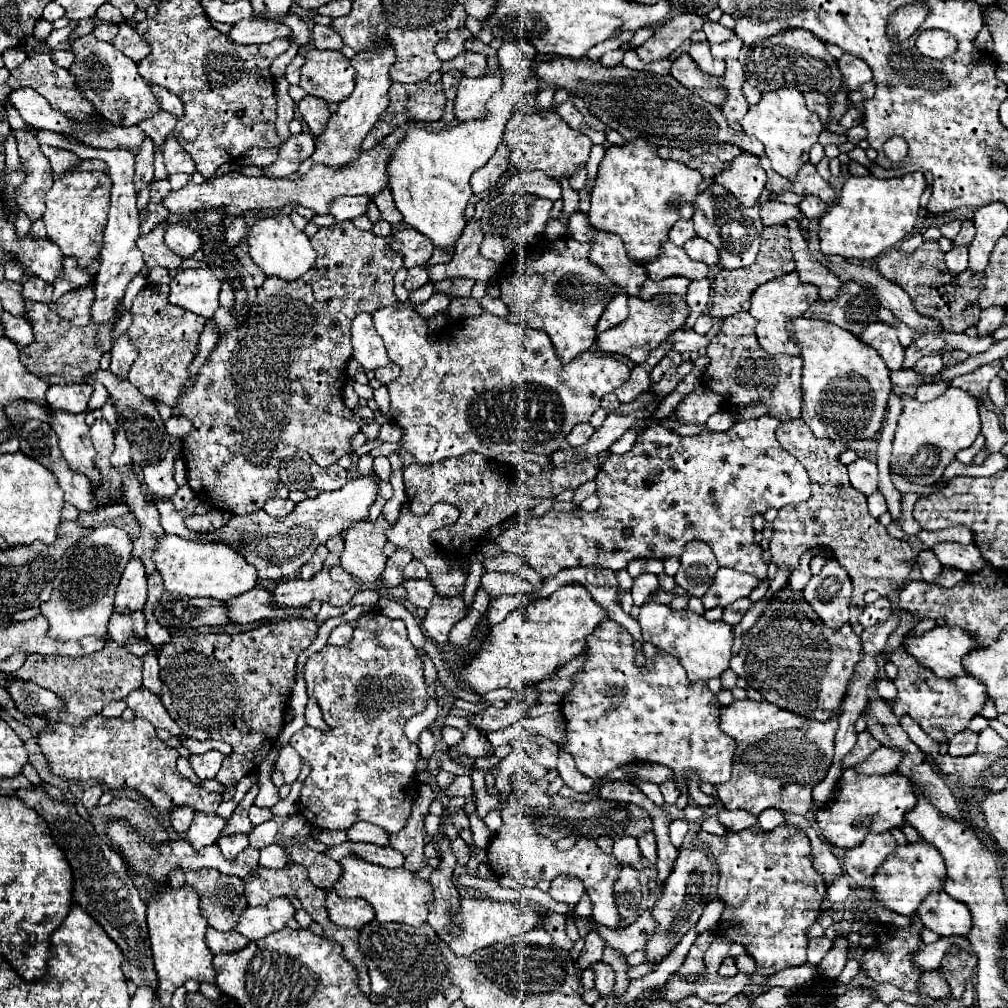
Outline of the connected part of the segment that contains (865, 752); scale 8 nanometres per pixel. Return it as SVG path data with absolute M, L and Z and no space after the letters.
M862 731L858 735L858 741L856 741L856 747L842 759L842 767L854 767L858 763L862 763L872 751L880 749L880 743L868 733L868 731Z

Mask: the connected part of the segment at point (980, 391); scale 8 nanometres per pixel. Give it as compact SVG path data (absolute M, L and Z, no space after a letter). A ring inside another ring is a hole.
M992 361L992 363L986 363L986 365L978 367L974 373L956 377L952 381L952 385L970 391L978 399L984 399L988 395L988 383L990 383L990 379L996 377L1000 369L1002 369L1002 361Z

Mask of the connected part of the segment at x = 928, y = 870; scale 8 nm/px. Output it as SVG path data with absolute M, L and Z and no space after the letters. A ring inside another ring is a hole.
M928 843L898 845L896 855L892 855L892 859L886 859L884 867L880 867L880 871L876 871L876 875L870 883L870 889L874 893L874 901L880 907L890 909L900 915L912 915L928 893L942 889L944 873L946 873L946 869L944 869L944 861L942 861L940 853L936 853L934 847L930 847Z

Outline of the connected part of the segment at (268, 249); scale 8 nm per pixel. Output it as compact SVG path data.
M274 215L260 219L248 233L248 245L250 245L250 257L254 263L264 271L266 277L280 277L284 281L296 281L300 279L316 259L316 251L310 245L310 239L304 231L298 231L288 215Z

